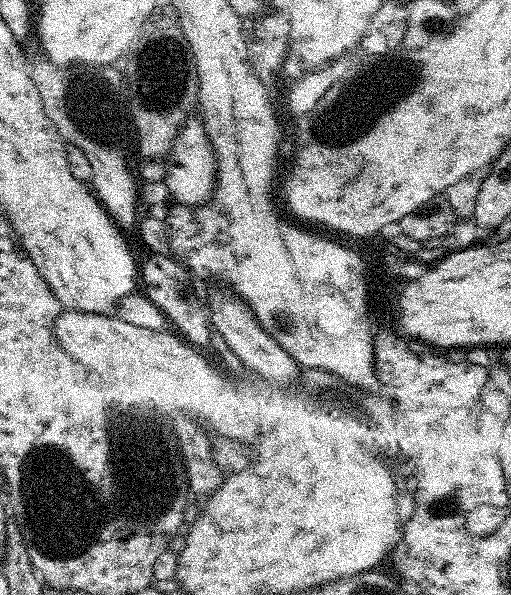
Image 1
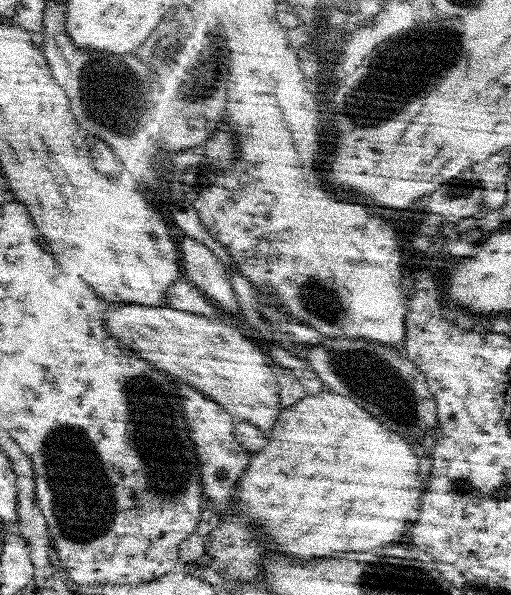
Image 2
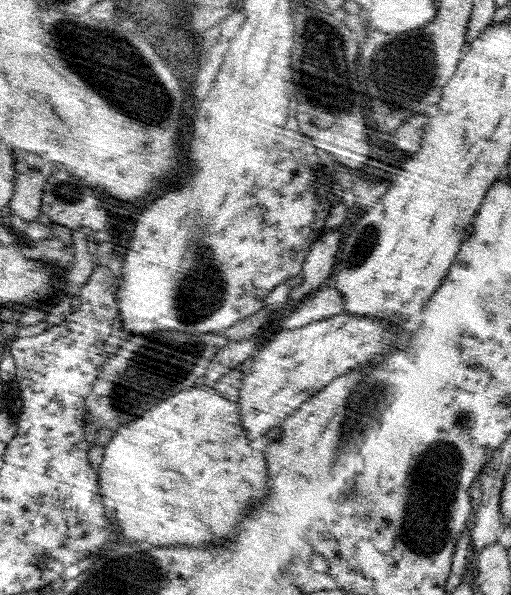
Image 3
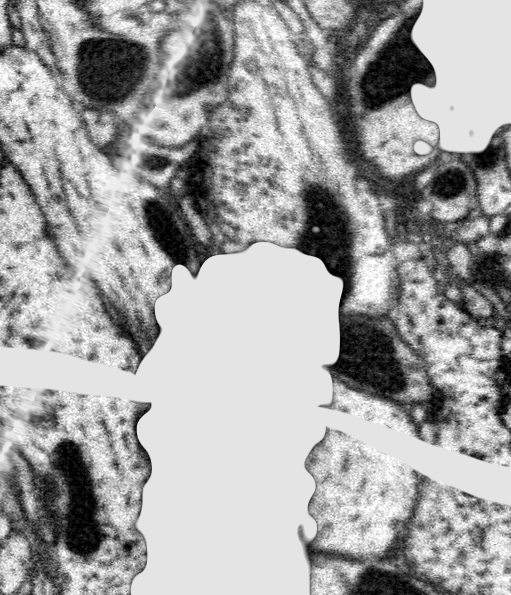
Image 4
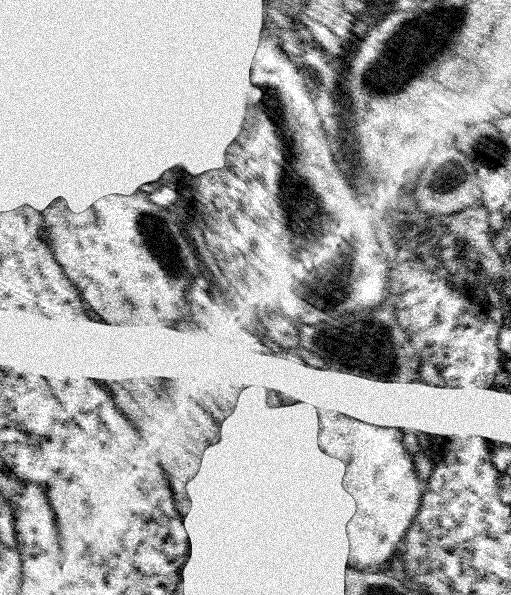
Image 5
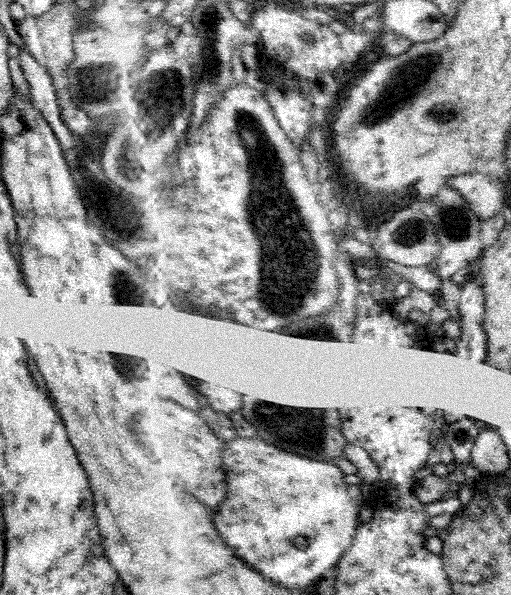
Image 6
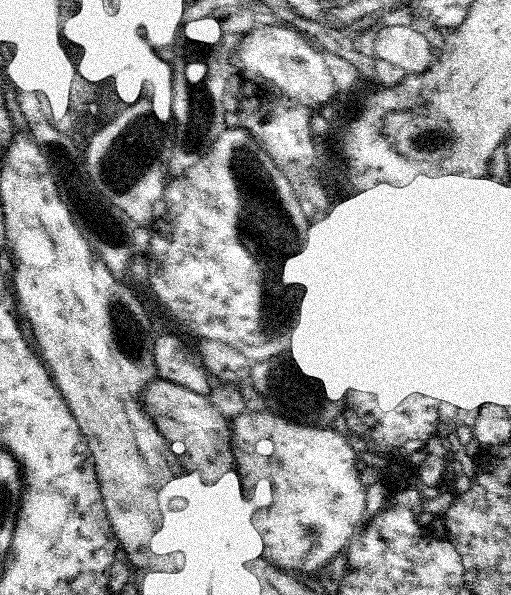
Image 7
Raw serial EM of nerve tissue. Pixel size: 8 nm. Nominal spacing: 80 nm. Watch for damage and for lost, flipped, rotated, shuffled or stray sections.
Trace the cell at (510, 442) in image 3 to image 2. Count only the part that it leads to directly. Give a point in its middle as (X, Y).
(32, 525)

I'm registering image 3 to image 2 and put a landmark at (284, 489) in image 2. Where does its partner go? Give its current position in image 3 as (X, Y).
(236, 489)

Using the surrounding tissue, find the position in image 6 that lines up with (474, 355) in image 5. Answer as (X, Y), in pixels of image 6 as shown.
(408, 449)

